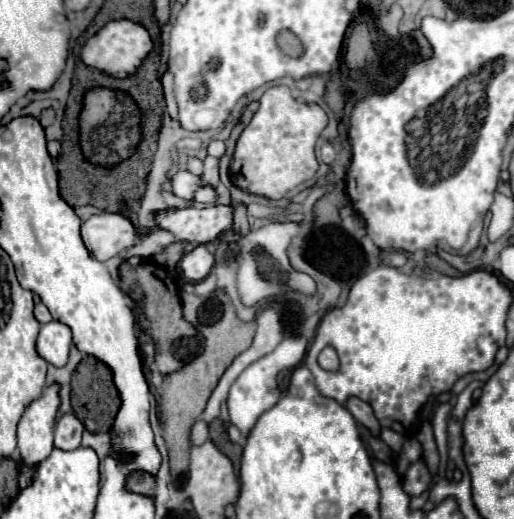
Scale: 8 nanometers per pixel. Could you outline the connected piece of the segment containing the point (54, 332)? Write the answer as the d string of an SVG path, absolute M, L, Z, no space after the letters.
M51 321L41 327L37 337L37 353L53 367L63 367L69 357L71 347L71 329L59 321Z

